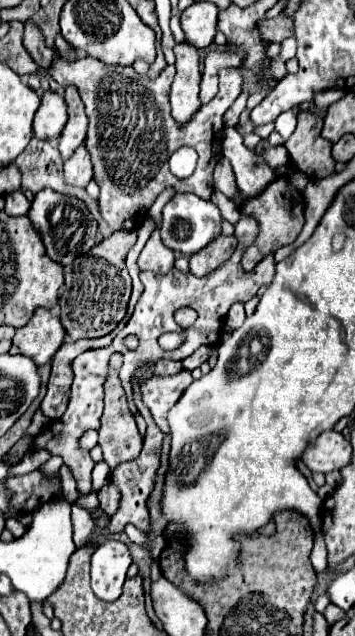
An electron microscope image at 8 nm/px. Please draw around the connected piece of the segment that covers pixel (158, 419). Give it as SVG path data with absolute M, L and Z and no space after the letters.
M183 369L177 375L171 377L151 377L141 385L141 393L143 393L143 403L149 407L157 427L169 435L169 423L167 423L167 415L169 409L181 399L181 393L185 393L185 389L193 383L191 371Z

